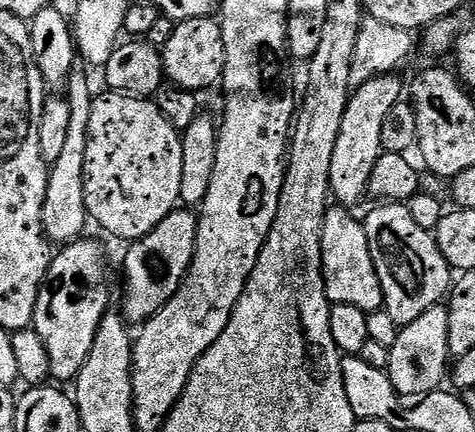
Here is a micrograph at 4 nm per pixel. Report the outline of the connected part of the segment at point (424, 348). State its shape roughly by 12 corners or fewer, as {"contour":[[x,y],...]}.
{"contour":[[451,312],[400,329],[387,375],[400,399],[434,394],[449,374]]}

